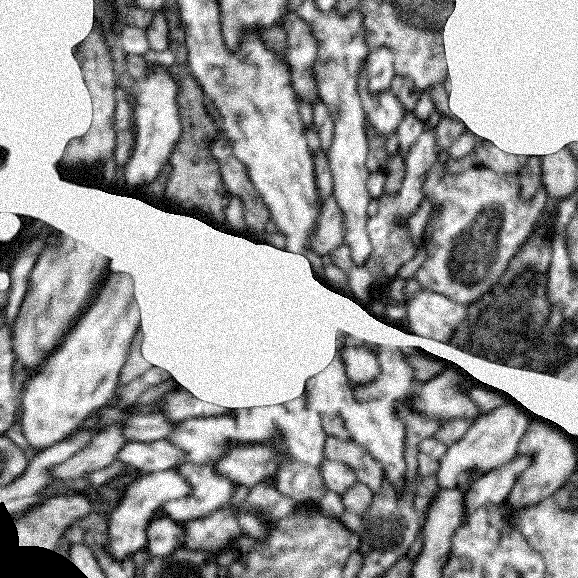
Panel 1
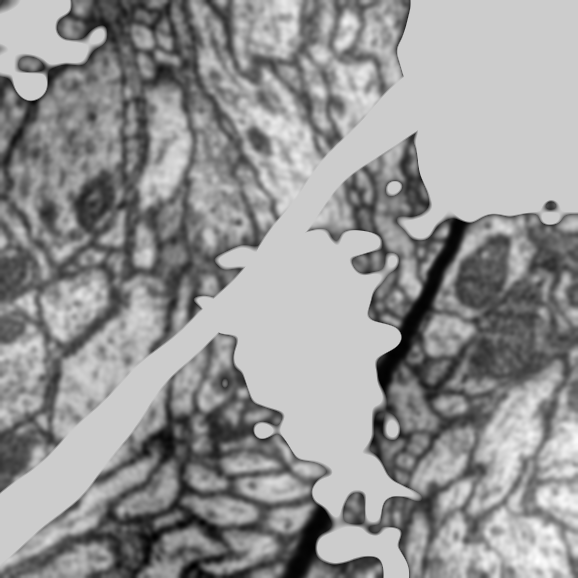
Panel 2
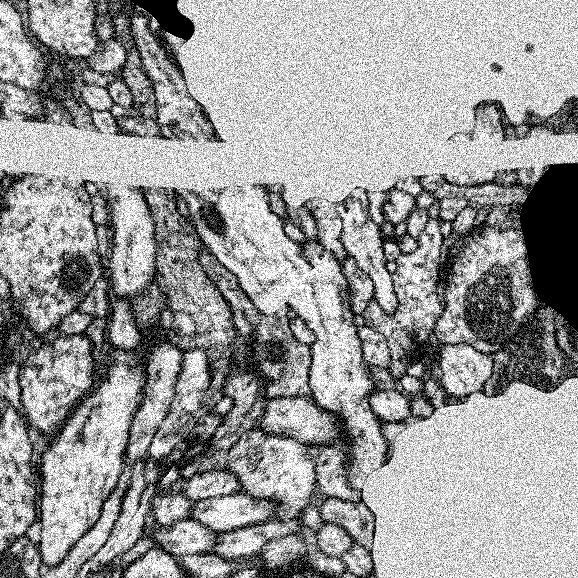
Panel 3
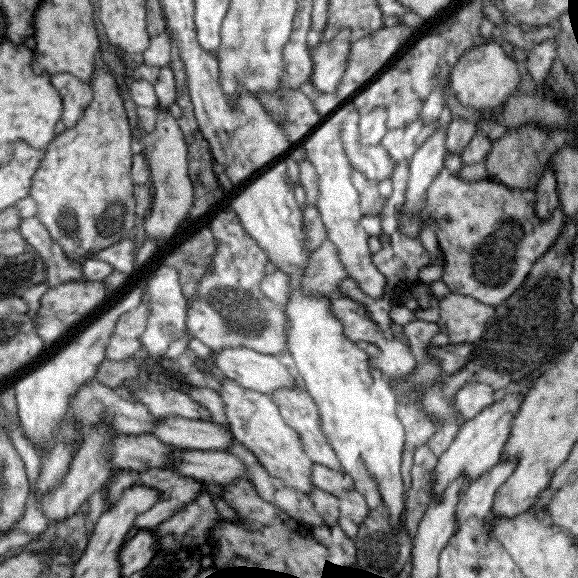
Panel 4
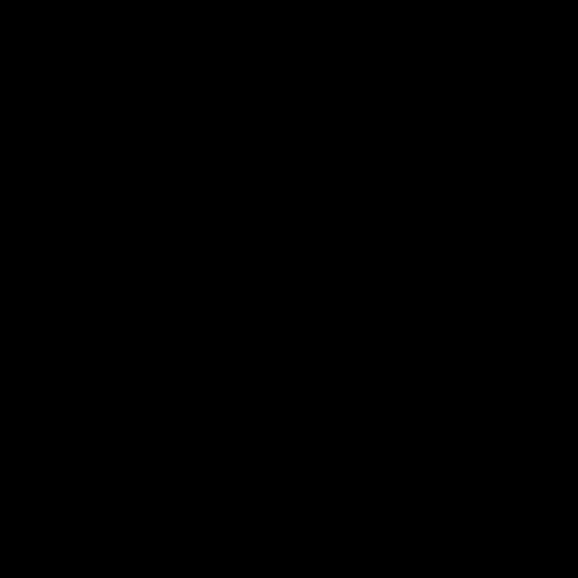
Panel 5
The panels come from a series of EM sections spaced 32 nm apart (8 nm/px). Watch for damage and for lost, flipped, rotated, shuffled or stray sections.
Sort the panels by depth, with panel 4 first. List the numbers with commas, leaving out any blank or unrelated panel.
4, 1, 2, 3

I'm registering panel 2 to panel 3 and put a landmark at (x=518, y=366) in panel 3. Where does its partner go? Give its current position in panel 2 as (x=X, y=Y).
(x=505, y=332)

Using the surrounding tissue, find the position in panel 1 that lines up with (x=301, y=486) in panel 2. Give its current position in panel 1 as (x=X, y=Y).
(x=274, y=427)

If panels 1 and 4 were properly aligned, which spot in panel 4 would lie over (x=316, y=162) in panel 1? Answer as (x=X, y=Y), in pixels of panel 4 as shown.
(x=306, y=208)

